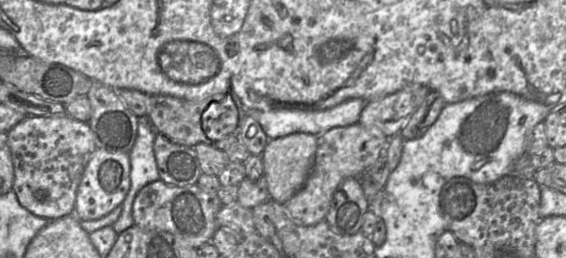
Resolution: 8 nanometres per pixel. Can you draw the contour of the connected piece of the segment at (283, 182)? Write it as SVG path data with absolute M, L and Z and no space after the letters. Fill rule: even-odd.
M293 133L268 141L261 157L271 200L284 205L302 189L313 167L316 150L317 136L308 133Z

